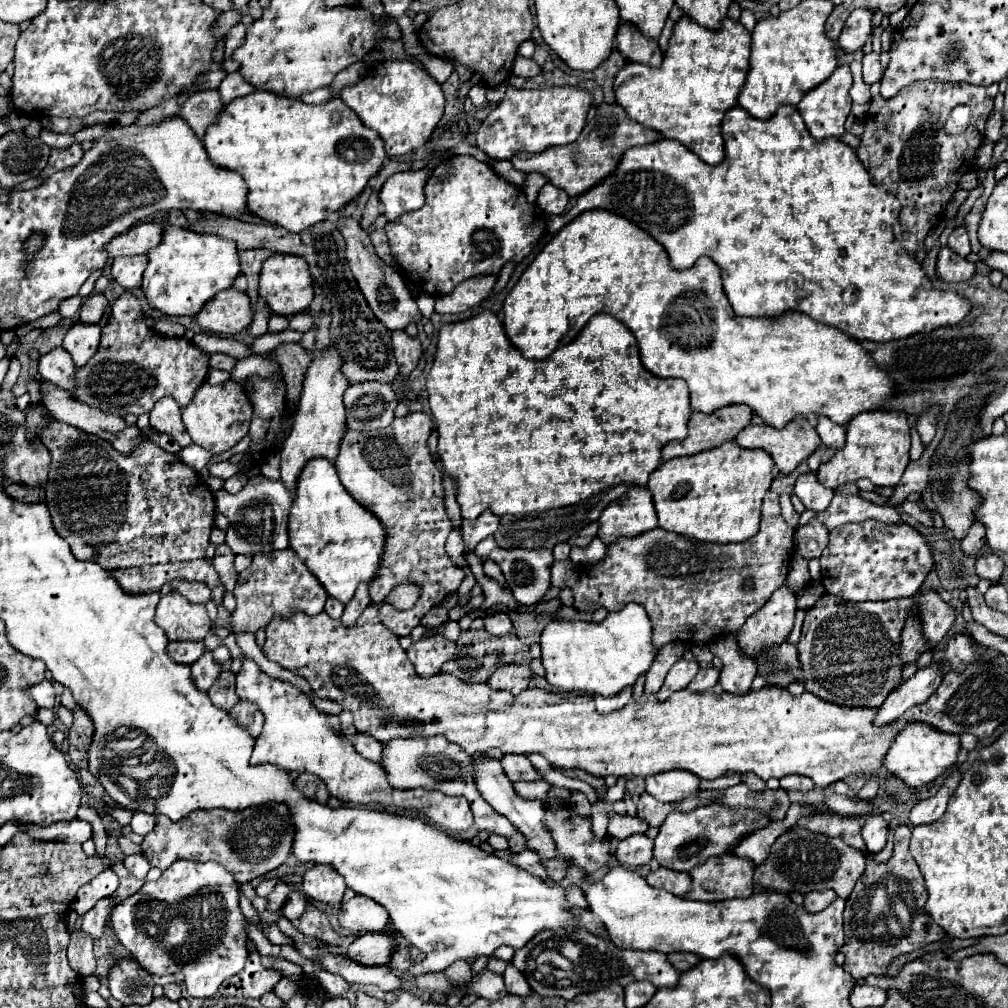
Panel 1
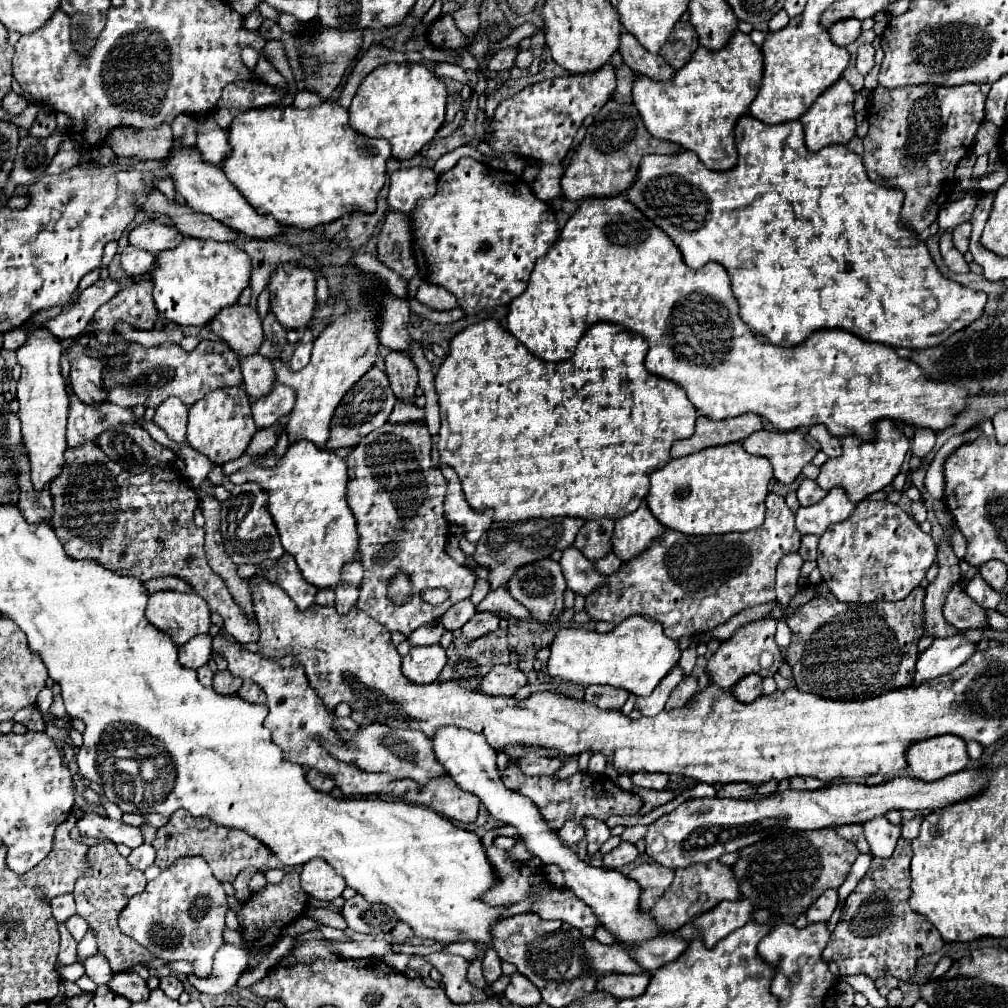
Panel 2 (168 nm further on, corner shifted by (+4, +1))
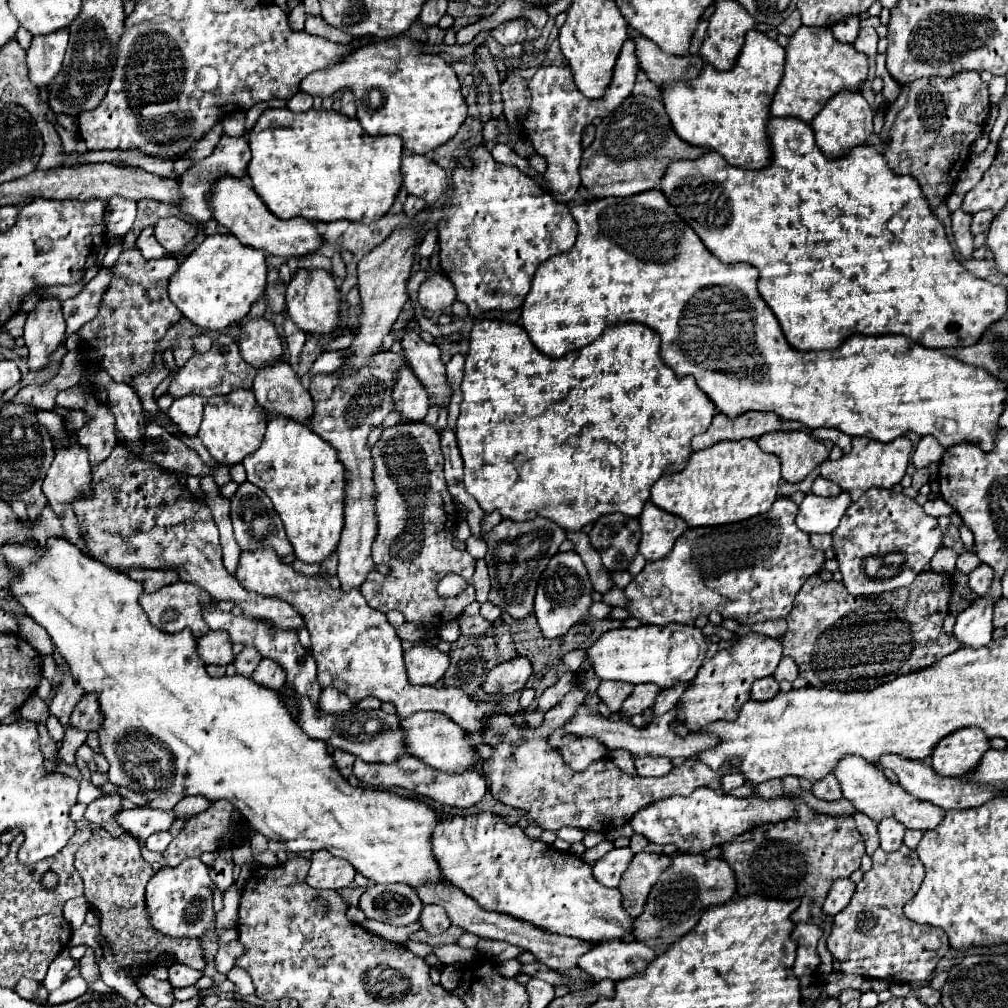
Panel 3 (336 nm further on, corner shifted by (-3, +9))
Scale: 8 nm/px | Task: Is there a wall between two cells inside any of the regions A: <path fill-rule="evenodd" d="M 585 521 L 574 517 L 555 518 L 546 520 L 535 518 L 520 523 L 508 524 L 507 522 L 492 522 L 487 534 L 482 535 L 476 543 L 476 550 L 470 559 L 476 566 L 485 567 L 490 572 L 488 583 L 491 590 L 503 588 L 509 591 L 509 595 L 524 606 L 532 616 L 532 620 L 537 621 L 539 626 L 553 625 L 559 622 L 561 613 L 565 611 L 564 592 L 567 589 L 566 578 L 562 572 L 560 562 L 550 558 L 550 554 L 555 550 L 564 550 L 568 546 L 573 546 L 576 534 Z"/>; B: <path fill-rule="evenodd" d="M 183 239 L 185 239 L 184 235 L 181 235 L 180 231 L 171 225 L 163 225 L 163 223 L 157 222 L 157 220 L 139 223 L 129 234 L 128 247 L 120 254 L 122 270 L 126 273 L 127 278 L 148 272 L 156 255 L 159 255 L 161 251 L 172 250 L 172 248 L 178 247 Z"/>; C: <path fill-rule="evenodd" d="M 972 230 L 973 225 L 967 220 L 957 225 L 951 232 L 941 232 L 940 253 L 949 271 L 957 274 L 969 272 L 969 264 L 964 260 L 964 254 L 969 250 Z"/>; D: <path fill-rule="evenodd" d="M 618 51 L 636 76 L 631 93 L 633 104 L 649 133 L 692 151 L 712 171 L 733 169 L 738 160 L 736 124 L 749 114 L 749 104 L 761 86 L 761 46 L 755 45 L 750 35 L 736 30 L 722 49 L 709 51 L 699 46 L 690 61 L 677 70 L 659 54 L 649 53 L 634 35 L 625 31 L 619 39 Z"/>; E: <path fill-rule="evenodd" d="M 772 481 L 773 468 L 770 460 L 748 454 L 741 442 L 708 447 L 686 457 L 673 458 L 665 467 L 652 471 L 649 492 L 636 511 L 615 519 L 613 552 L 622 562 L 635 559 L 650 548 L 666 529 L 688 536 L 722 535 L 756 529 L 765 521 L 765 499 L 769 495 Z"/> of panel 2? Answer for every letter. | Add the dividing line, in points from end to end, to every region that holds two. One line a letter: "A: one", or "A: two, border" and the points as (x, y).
A: two, border (549, 557), (523, 564), (511, 576), (507, 588)
B: two, border (129, 245), (138, 246), (154, 256)
C: two, border (951, 231), (953, 245), (963, 254)
D: two, border (676, 70), (675, 74), (665, 81), (653, 80), (643, 75), (636, 76)
E: two, border (645, 500), (649, 510), (667, 528)

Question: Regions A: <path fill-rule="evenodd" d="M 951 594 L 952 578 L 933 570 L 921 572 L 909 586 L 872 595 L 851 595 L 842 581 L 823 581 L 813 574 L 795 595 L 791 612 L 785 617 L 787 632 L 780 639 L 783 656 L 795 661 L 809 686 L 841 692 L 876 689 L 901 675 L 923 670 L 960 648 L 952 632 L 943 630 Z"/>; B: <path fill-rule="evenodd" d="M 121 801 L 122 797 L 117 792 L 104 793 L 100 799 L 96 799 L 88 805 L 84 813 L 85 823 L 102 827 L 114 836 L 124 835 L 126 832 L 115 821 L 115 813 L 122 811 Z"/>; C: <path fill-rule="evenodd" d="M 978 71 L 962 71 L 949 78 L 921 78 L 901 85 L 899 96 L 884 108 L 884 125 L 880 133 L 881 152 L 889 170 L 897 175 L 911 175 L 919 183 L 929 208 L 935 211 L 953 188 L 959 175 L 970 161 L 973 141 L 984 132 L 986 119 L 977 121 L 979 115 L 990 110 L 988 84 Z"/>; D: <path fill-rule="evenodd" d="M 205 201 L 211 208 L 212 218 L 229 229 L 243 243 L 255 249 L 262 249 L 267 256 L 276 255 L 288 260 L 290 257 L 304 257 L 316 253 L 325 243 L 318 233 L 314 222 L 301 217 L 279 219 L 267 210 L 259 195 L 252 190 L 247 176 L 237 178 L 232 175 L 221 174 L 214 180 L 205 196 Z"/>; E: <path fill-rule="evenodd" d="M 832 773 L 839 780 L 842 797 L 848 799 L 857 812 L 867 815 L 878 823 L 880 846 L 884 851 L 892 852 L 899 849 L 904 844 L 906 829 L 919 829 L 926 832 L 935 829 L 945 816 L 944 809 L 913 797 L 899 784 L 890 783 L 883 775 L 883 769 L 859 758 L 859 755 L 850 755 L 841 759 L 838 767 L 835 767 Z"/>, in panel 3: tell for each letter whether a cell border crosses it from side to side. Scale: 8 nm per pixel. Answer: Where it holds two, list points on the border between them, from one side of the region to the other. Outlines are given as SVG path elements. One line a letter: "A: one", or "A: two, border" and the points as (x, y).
A: one
B: one
C: one
D: one
E: two, border (878, 824), (884, 817), (892, 817), (906, 828)

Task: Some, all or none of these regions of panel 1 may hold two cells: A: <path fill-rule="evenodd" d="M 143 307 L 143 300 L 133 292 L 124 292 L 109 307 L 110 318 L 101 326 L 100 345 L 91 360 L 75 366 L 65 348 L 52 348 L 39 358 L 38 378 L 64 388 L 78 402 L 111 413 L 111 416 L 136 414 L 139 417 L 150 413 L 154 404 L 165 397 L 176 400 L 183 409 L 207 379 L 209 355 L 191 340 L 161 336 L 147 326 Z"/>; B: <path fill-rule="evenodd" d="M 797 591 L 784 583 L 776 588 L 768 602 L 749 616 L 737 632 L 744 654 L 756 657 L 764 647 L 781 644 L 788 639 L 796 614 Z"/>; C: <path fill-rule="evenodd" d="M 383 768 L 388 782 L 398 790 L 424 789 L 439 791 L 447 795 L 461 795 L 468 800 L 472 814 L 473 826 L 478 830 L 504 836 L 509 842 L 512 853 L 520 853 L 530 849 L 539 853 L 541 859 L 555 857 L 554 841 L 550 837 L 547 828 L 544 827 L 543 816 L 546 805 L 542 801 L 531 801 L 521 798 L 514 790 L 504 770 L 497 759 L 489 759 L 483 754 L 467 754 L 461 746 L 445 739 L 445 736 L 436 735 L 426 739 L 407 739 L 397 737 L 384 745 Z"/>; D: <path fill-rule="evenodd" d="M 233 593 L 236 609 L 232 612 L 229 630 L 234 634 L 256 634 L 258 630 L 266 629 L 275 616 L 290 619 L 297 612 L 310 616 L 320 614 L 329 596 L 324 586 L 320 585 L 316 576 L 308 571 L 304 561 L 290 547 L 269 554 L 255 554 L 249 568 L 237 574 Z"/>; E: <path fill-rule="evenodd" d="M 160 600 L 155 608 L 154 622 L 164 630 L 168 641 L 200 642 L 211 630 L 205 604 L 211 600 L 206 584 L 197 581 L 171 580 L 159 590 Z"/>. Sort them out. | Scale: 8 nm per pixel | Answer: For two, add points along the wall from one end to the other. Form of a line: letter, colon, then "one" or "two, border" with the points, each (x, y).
A: two, border (75, 366), (72, 372), (74, 396)
B: one
C: two, border (472, 755), (472, 777), (475, 780), (479, 794), (524, 836), (526, 845), (529, 848)
D: one
E: two, border (160, 596), (175, 591), (189, 601), (204, 604)

